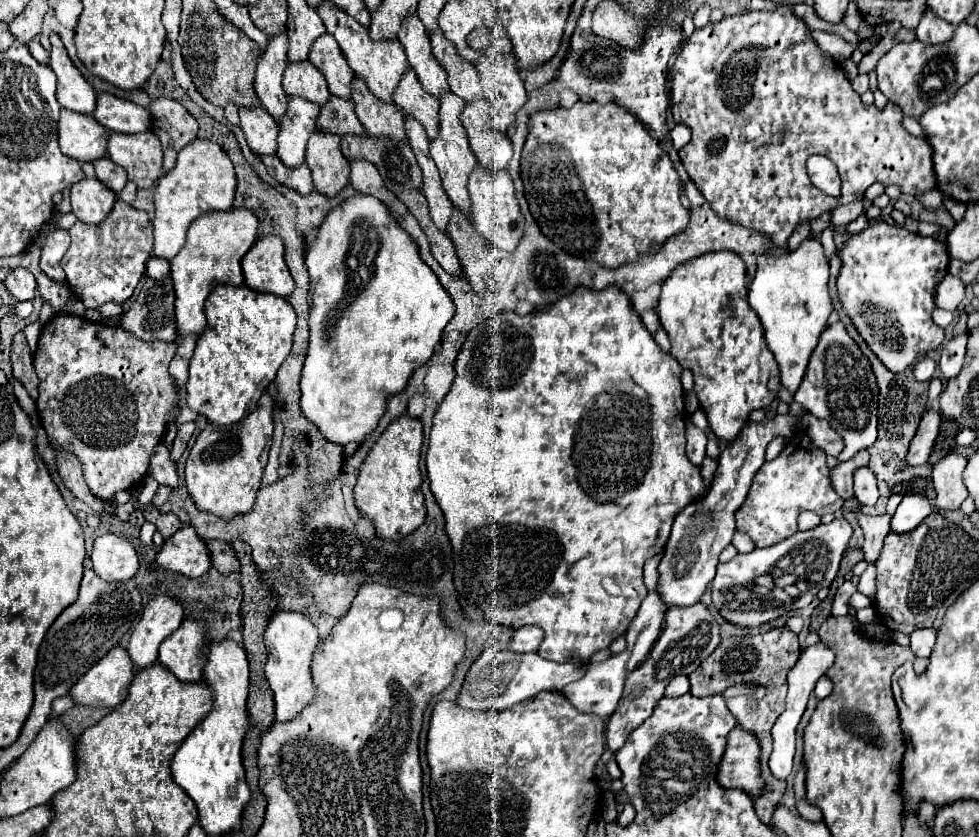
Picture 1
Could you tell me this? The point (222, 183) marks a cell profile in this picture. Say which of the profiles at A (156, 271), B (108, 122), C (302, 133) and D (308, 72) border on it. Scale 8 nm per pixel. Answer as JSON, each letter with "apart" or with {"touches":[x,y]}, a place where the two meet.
{"A":{"touches":[161,258]},"B":"apart","C":"apart","D":"apart"}

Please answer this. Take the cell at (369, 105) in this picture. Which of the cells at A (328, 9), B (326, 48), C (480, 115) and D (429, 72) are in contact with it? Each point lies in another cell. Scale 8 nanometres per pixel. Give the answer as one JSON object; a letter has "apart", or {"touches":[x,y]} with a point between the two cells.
{"A":{"touches":[370,90]},"B":{"touches":[351,88]},"C":"apart","D":"apart"}

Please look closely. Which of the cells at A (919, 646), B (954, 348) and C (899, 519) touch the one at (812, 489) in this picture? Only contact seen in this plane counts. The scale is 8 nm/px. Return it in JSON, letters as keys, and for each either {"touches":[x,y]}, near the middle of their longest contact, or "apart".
{"A":"apart","B":"apart","C":"apart"}

